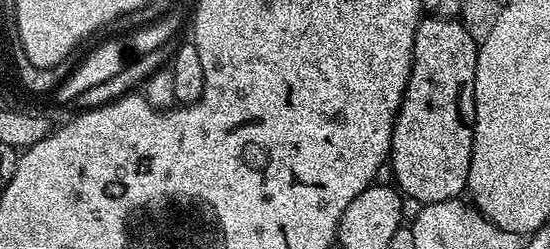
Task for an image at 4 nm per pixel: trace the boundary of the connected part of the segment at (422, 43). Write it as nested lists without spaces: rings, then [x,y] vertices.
[[[423,17],[419,20],[419,28],[415,30],[415,44],[411,54],[411,76],[407,78],[407,88],[403,94],[403,104],[399,106],[399,116],[395,118],[393,125],[393,137],[391,138],[391,153],[389,156],[389,171],[395,174],[394,182],[398,190],[406,198],[415,199],[421,204],[436,203],[437,201],[449,201],[460,198],[467,191],[467,178],[469,177],[469,165],[473,153],[473,112],[475,109],[475,74],[477,73],[477,53],[479,48],[477,42],[461,24],[458,18],[454,19],[432,19]]]

